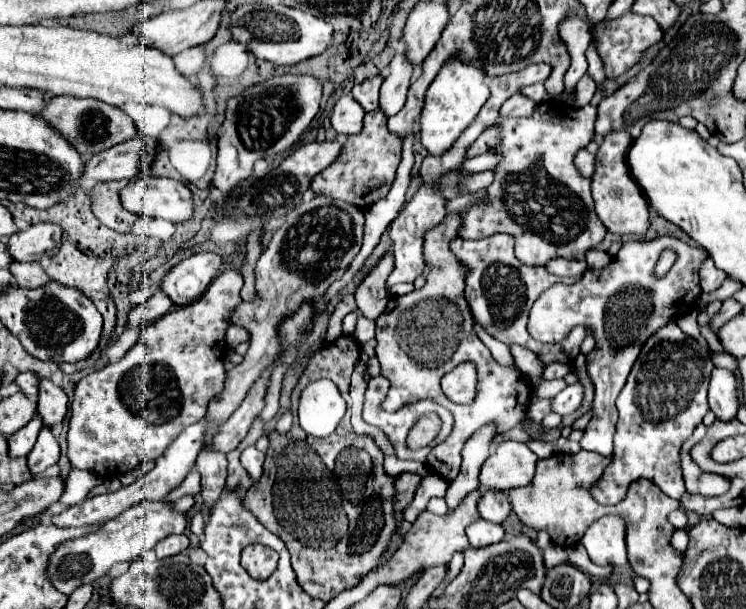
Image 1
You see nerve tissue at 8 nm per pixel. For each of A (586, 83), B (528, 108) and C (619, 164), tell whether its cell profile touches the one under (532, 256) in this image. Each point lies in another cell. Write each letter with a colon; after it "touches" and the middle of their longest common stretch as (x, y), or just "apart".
A: touches (579, 107)
B: touches (521, 116)
C: touches (594, 207)

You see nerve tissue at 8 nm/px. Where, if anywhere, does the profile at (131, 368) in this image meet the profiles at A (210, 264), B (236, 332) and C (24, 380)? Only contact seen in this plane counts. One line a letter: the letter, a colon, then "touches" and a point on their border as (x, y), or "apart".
A: touches (202, 293)
B: touches (225, 338)
C: apart

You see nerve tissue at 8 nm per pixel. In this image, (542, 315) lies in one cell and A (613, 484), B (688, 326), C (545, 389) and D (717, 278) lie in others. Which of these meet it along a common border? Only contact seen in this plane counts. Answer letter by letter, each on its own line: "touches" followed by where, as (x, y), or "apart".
A: touches (626, 381)
B: touches (684, 313)
C: apart
D: touches (698, 273)

